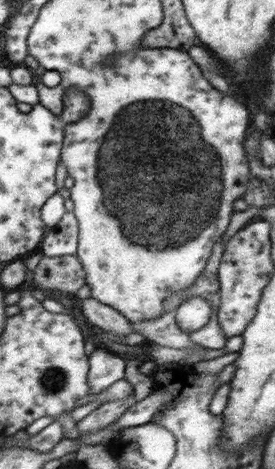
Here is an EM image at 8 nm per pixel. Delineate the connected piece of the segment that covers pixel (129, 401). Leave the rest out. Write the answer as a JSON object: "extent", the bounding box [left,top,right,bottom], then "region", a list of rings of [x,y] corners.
{"extent":[76,394,137,434],"region":[[[130,394],[121,399],[121,401],[109,401],[102,407],[89,413],[81,422],[76,423],[76,427],[81,434],[91,432],[108,426],[118,421],[118,419],[130,408],[137,403],[135,394]]]}

